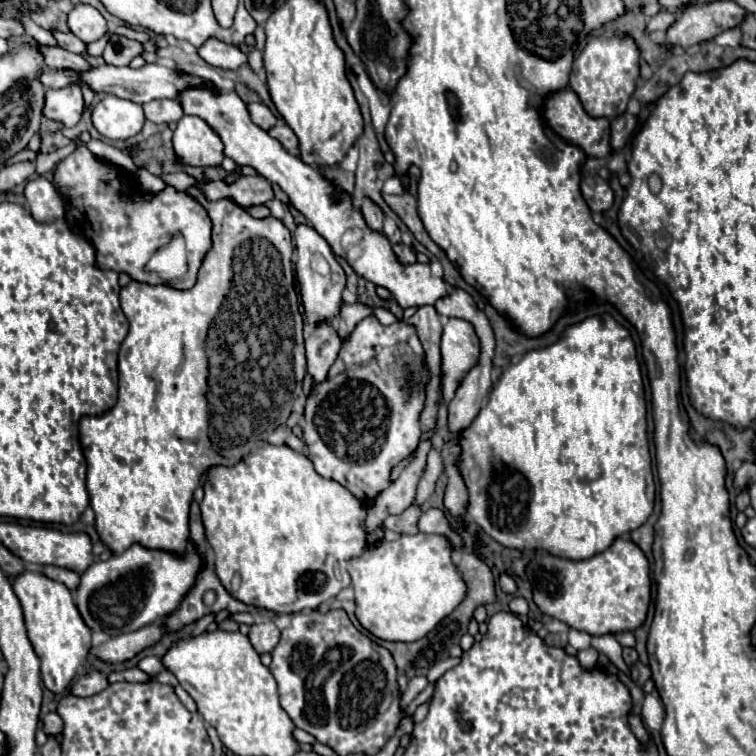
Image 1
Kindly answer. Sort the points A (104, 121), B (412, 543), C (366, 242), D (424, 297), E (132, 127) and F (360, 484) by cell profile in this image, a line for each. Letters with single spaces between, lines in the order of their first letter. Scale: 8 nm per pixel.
A E
B
C D
F

